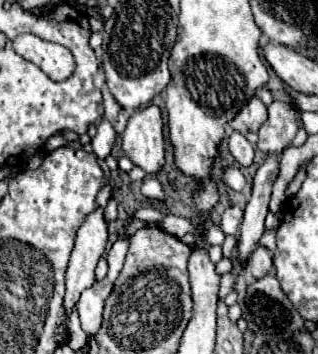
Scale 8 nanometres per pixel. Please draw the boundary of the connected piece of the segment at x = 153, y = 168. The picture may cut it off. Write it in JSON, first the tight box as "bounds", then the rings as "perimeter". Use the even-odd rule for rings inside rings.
{"bounds":[123,104,165,174],"perimeter":[[[149,104],[129,118],[123,132],[123,152],[147,174],[155,174],[163,166],[165,140],[159,106]]]}

